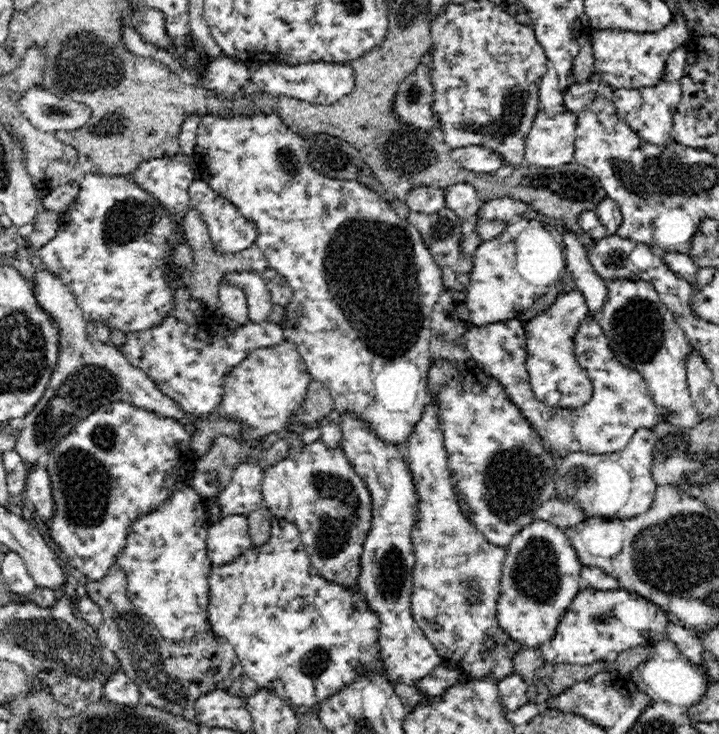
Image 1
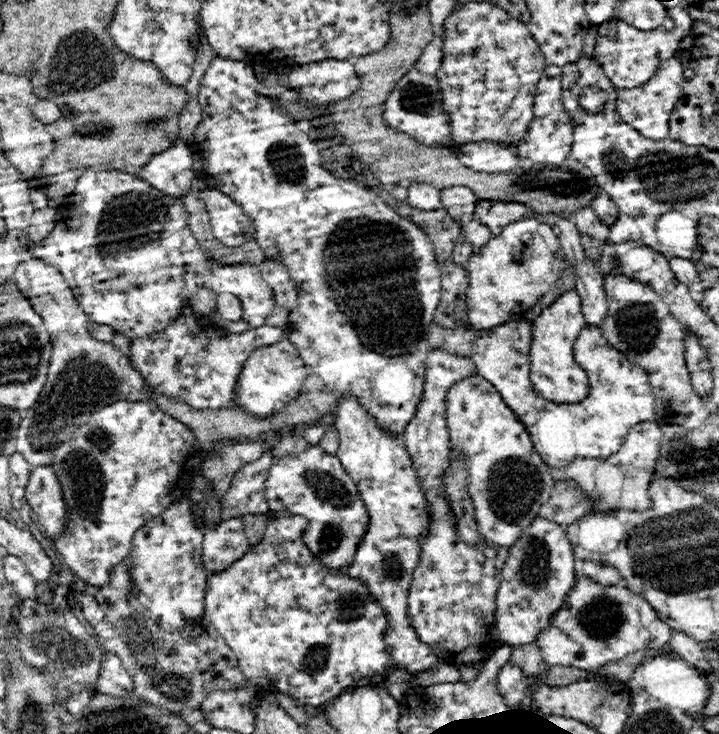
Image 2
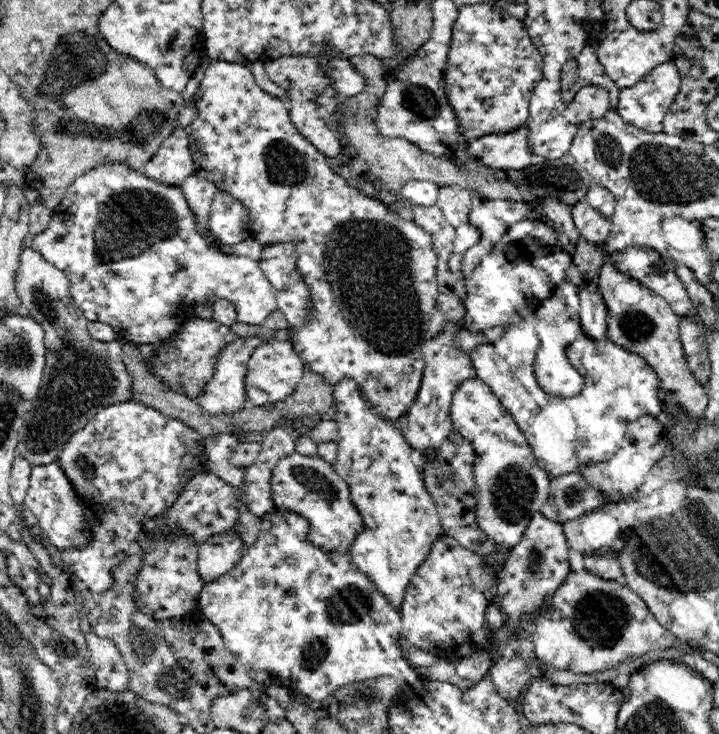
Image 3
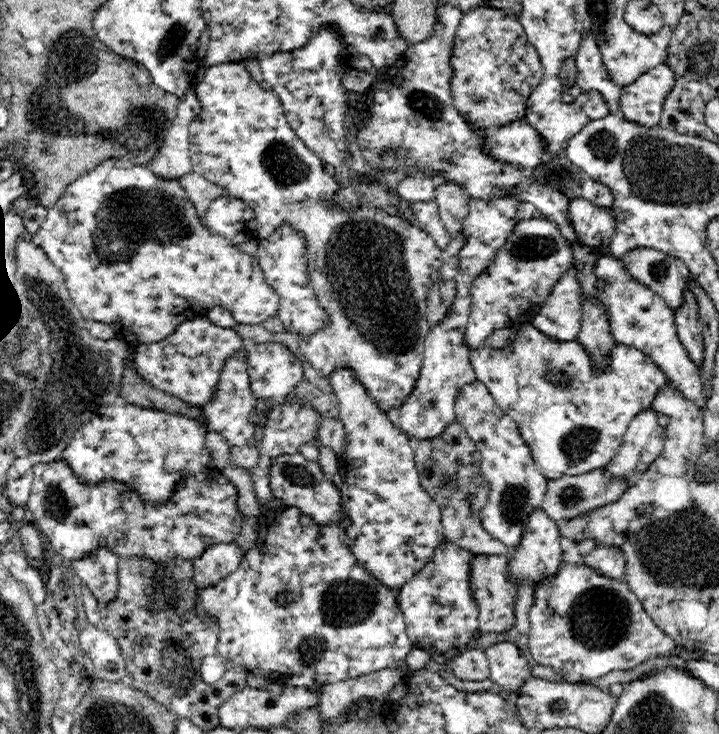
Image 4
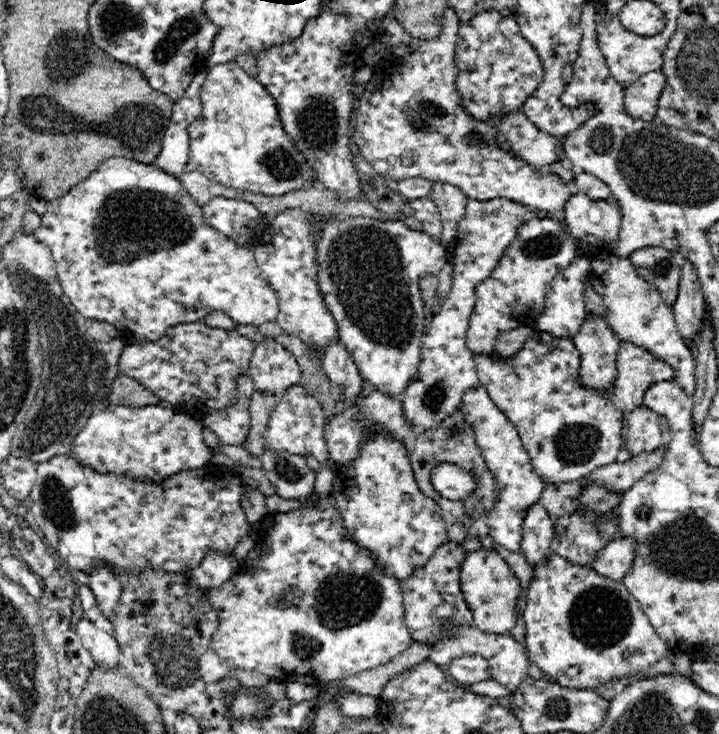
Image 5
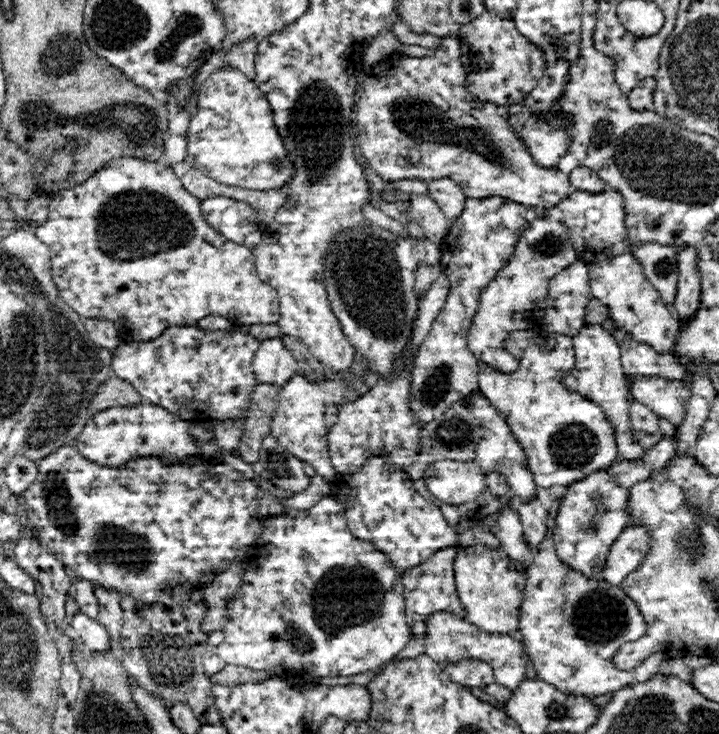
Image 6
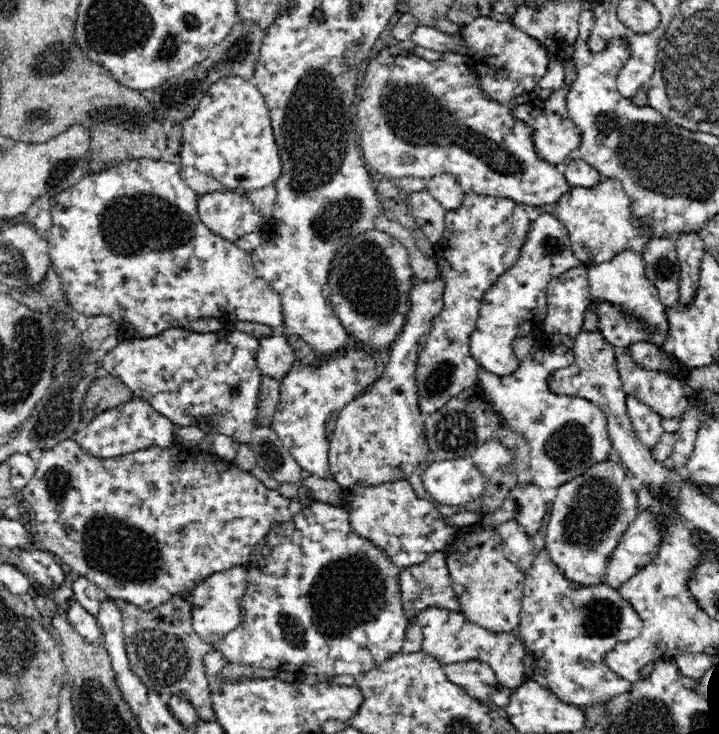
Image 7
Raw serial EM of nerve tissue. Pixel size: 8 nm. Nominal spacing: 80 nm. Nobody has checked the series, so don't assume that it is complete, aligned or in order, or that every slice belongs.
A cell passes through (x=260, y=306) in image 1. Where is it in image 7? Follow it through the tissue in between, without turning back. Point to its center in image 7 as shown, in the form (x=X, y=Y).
(x=128, y=243)

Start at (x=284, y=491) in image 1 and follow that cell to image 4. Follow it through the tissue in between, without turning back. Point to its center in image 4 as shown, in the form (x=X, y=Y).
(x=295, y=482)

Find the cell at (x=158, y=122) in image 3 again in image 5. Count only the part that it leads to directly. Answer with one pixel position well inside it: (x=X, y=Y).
(x=71, y=106)

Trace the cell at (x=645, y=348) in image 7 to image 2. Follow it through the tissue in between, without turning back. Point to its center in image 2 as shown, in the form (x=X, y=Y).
(x=621, y=395)

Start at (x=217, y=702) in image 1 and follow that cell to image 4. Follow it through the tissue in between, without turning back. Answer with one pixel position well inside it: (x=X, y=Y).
(x=249, y=708)

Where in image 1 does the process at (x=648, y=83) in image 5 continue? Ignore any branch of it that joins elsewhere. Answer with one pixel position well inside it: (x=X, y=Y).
(x=650, y=111)

